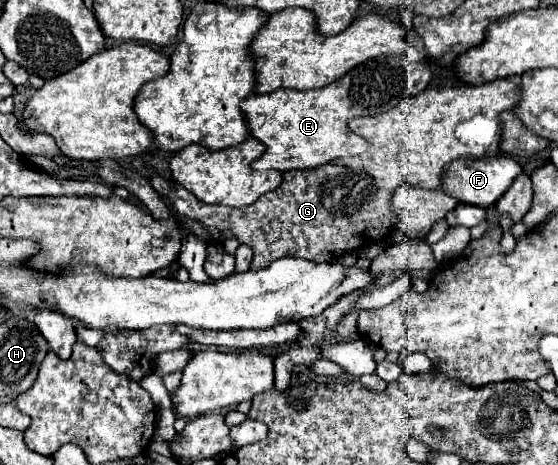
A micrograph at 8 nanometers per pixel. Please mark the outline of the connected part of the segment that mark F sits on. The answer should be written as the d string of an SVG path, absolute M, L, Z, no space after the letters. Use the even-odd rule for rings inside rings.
M488 156L488 158L458 158L450 162L442 172L440 188L464 204L474 204L482 208L490 208L514 182L514 178L522 172L520 164L510 156Z

